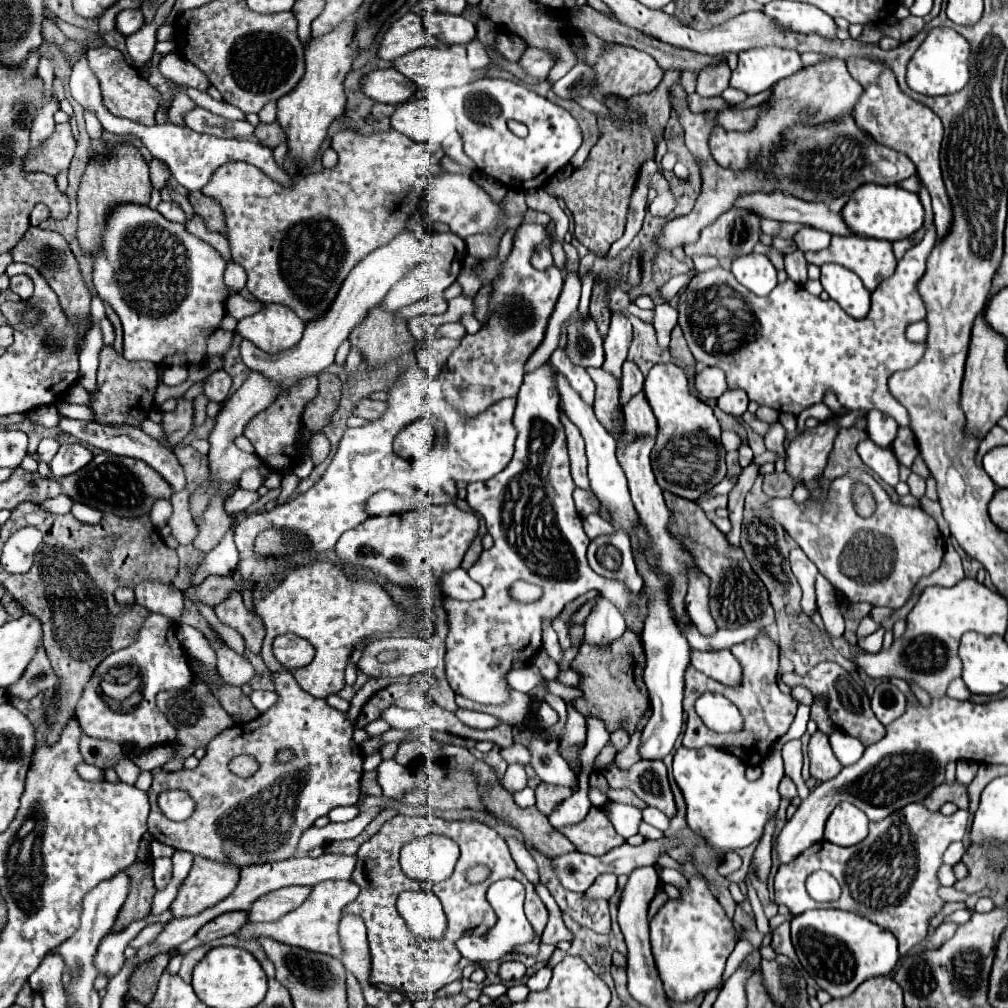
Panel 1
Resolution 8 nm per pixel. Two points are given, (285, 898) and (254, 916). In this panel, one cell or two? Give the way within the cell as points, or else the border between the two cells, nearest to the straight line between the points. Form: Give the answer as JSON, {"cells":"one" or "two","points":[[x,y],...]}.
{"cells":"one","points":[[266,906]]}

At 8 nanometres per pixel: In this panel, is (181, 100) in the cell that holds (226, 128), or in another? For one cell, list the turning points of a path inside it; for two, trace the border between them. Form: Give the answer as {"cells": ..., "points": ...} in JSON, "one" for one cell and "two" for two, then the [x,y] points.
{"cells":"two","points":[[186,126],[185,116],[197,107]]}

